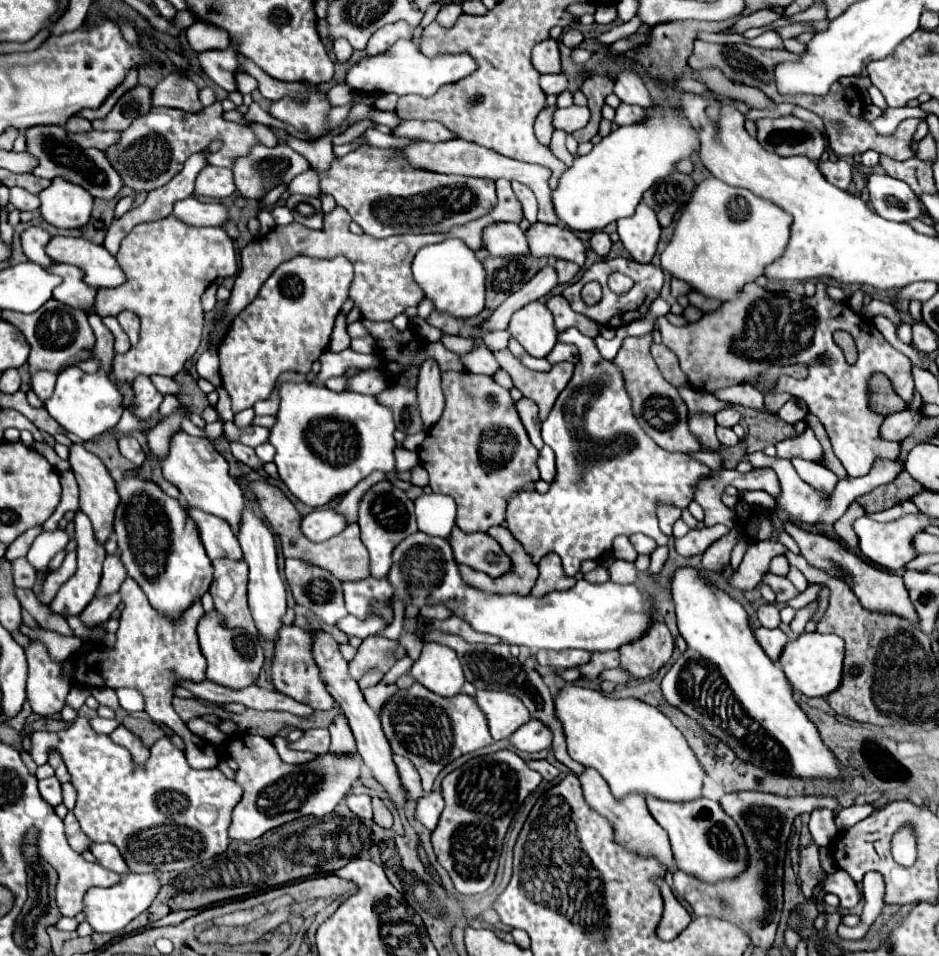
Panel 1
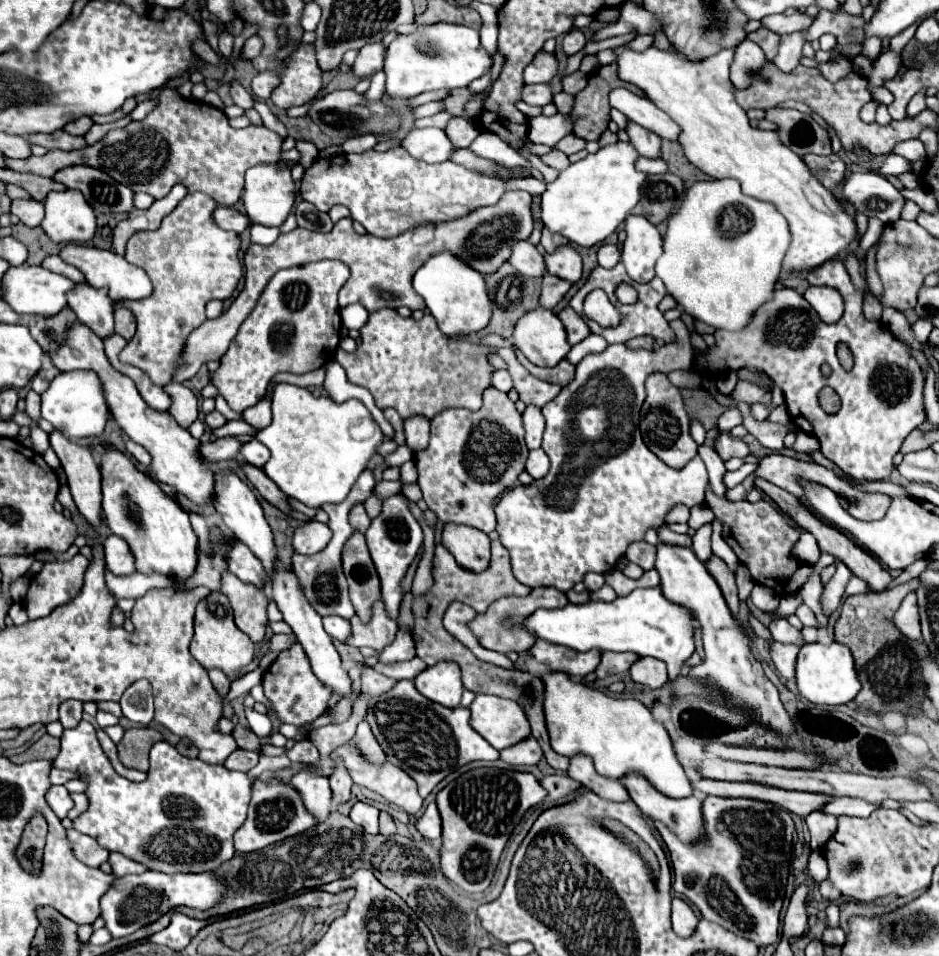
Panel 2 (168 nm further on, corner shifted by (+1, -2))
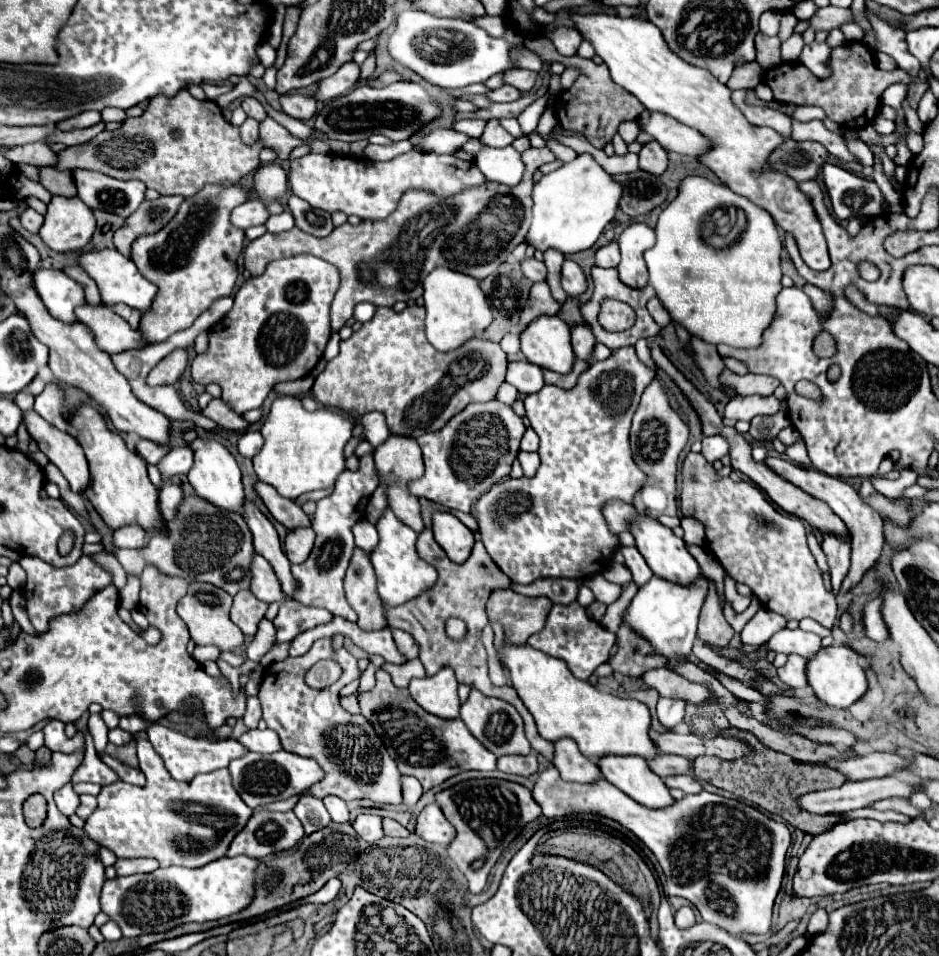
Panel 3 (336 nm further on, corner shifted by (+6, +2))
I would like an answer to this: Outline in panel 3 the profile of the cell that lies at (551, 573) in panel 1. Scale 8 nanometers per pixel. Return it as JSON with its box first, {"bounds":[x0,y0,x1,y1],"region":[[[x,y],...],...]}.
{"bounds":[487,589,553,645],"region":[[[495,589],[487,601],[487,617],[489,621],[497,621],[503,625],[507,641],[523,645],[533,633],[539,633],[545,627],[545,619],[551,607],[553,603],[547,597],[523,597],[511,589]]]}

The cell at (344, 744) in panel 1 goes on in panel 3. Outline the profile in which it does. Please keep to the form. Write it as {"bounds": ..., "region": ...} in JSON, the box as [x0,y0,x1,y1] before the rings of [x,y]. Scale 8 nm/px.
{"bounds":[323,797,349,823],"region":[[[327,797],[323,799],[331,819],[335,823],[349,823],[349,809],[347,809],[347,803],[343,799],[335,799],[335,797]]]}

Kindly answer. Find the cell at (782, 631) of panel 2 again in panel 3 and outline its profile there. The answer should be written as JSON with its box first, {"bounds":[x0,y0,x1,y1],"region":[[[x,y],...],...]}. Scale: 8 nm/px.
{"bounds":[765,629,821,659],"region":[[[781,629],[777,631],[769,643],[767,643],[767,649],[765,649],[765,656],[769,651],[775,651],[775,653],[795,653],[795,655],[801,655],[803,659],[813,659],[817,655],[817,651],[821,649],[821,637],[813,635],[813,633],[805,633],[801,629]]]}

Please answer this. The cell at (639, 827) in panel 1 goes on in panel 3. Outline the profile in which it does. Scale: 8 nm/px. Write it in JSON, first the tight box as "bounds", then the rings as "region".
{"bounds":[553,737,601,783],"region":[[[567,737],[555,741],[553,765],[559,769],[559,773],[565,781],[593,783],[595,779],[601,777],[599,767],[579,751],[579,747],[573,739],[567,739]]]}

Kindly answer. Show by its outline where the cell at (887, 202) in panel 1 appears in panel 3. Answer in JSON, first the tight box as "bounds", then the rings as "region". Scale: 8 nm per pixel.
{"bounds":[821,163,883,219],"region":[[[825,163],[821,175],[831,199],[833,215],[837,219],[851,219],[855,215],[881,215],[883,195],[873,181],[857,177],[837,165]]]}

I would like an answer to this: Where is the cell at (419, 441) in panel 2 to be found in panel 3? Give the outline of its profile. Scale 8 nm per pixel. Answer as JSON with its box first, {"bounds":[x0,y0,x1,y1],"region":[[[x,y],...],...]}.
{"bounds":[375,435,423,533],"region":[[[391,435],[383,445],[379,445],[375,449],[375,471],[379,477],[379,483],[385,485],[385,495],[387,495],[387,503],[391,507],[391,511],[395,513],[395,517],[409,525],[415,533],[423,531],[423,519],[421,519],[420,501],[411,495],[409,491],[409,483],[419,479],[423,475],[423,459],[421,459],[421,451],[415,439],[407,439],[407,437],[399,437],[399,435]]]}

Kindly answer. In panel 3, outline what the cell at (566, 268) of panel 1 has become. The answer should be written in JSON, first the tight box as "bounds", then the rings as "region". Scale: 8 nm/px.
{"bounds":[517,283,559,335],"region":[[[535,283],[529,295],[529,301],[521,313],[521,321],[519,321],[519,329],[517,335],[523,333],[523,329],[535,321],[541,315],[555,315],[559,311],[559,303],[555,303],[555,299],[551,299],[551,291],[547,287],[547,283]]]}

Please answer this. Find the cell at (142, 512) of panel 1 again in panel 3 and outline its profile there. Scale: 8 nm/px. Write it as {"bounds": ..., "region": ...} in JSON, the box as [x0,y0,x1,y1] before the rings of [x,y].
{"bounds":[71,403,165,531],"region":[[[87,403],[75,409],[71,425],[77,431],[75,439],[83,447],[85,457],[89,459],[91,481],[83,493],[91,501],[95,511],[101,515],[101,519],[111,529],[119,529],[123,527],[123,523],[139,523],[143,529],[157,529],[157,531],[163,529],[165,521],[161,519],[157,503],[159,489],[149,481],[147,463],[141,459],[141,455],[129,451],[123,437],[119,433],[109,431],[103,415]]]}

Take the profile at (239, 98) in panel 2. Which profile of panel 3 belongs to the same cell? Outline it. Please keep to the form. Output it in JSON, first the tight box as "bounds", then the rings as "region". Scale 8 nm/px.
{"bounds":[241,97,267,121],"region":[[[247,97],[245,101],[243,101],[243,105],[241,105],[243,109],[245,109],[245,113],[249,115],[249,117],[253,117],[255,121],[263,121],[265,117],[267,117],[267,113],[265,113],[265,109],[263,109],[263,105],[257,101],[257,99],[253,99],[253,97]]]}

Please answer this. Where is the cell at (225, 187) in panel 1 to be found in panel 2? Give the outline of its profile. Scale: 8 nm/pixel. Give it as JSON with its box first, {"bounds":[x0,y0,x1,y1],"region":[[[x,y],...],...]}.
{"bounds":[113,191,242,387],"region":[[[200,191],[186,195],[176,205],[176,209],[162,221],[160,229],[134,233],[126,245],[126,255],[124,255],[126,261],[136,265],[136,267],[142,267],[148,273],[154,291],[146,299],[138,299],[138,301],[122,299],[113,302],[114,306],[124,305],[124,307],[128,307],[136,315],[136,321],[138,321],[136,335],[122,349],[120,361],[126,365],[134,365],[134,367],[142,369],[144,373],[148,373],[152,383],[156,383],[160,387],[174,381],[174,375],[180,369],[180,357],[182,357],[188,335],[206,321],[204,305],[214,297],[228,299],[242,277],[242,265],[238,259],[240,237],[232,231],[222,231],[220,227],[216,227],[216,223],[212,221],[214,209],[216,209],[216,201],[210,195],[200,193]]]}

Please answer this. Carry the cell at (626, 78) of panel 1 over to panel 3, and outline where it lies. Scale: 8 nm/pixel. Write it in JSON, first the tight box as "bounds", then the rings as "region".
{"bounds":[639,111,713,159],"region":[[[643,111],[639,123],[645,127],[647,133],[651,133],[661,143],[665,151],[675,151],[699,159],[703,153],[711,151],[713,147],[713,143],[707,137],[703,137],[699,131],[681,125],[663,113]]]}

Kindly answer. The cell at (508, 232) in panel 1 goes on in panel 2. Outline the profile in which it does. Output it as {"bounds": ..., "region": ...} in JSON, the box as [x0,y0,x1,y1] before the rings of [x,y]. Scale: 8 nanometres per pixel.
{"bounds":[508,241,546,277],"region":[[[516,241],[508,261],[518,273],[528,277],[542,277],[546,273],[542,253],[530,241]]]}

